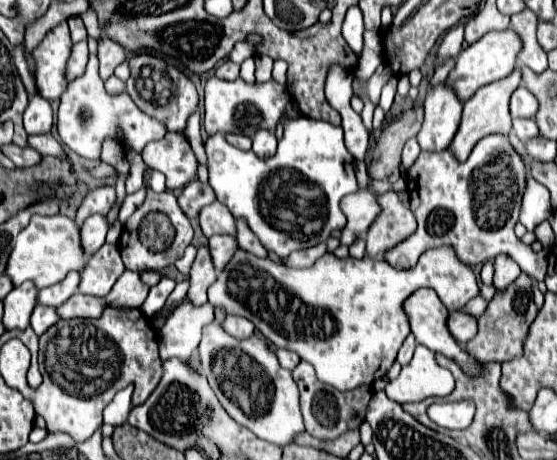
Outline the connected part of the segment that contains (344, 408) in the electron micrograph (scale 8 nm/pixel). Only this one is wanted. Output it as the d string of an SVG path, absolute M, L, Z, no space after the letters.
M300 361L292 373L294 373L294 381L296 381L298 389L300 389L300 409L302 409L304 425L306 425L306 431L312 437L318 437L318 439L336 439L338 435L346 433L348 429L360 427L360 423L364 421L364 415L366 415L368 401L372 397L372 387L364 387L362 385L358 389L342 393L338 389L328 387L326 383L320 383L316 379L314 367L308 365L306 361Z

